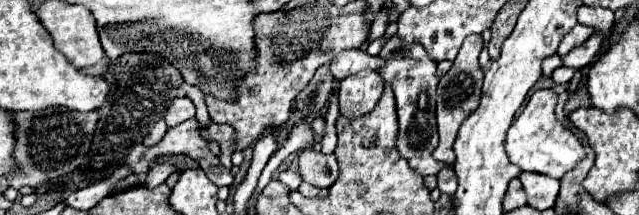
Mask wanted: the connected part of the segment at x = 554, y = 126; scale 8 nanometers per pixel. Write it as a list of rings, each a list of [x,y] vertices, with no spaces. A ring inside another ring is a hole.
[[[553,89],[535,91],[531,95],[529,103],[525,105],[523,113],[513,121],[513,125],[507,133],[507,143],[505,145],[507,145],[509,159],[517,167],[521,167],[521,171],[541,173],[541,175],[561,179],[581,159],[585,159],[585,149],[579,143],[579,139],[557,121],[555,103],[557,103],[557,93]]]

